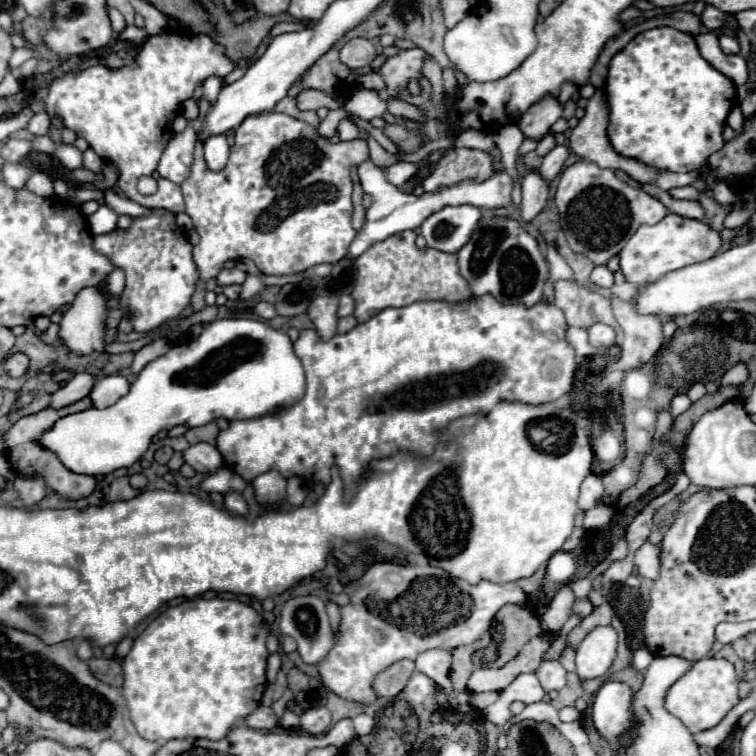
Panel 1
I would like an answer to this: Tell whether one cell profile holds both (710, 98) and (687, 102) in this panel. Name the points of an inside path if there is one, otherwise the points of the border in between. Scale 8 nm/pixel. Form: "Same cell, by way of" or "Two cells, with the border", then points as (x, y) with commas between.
Same cell, by way of (699, 103)

